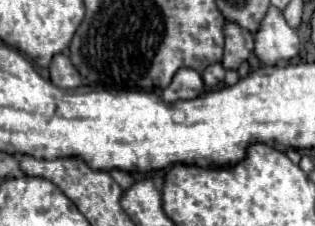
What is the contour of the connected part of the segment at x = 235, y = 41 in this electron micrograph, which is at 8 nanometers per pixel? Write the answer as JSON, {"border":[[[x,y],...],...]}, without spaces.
{"border":[[[227,20],[225,28],[223,28],[223,34],[225,34],[225,54],[223,54],[223,62],[221,64],[223,64],[225,70],[239,68],[239,64],[249,58],[245,32],[241,30],[239,24]]]}

